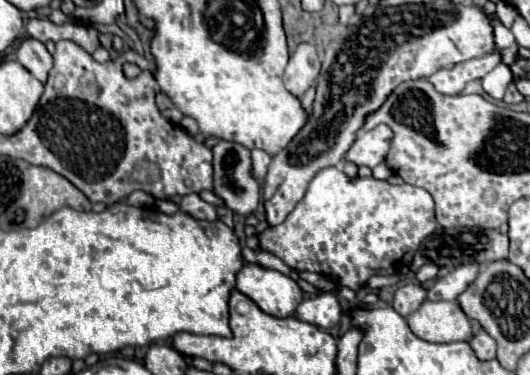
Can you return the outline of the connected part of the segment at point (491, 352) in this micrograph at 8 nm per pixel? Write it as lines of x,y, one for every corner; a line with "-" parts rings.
481,329
481,331
471,339
471,347
473,347
475,355
481,357
481,359
495,359
495,349
497,349
497,345
495,345
495,339
493,339
487,331

